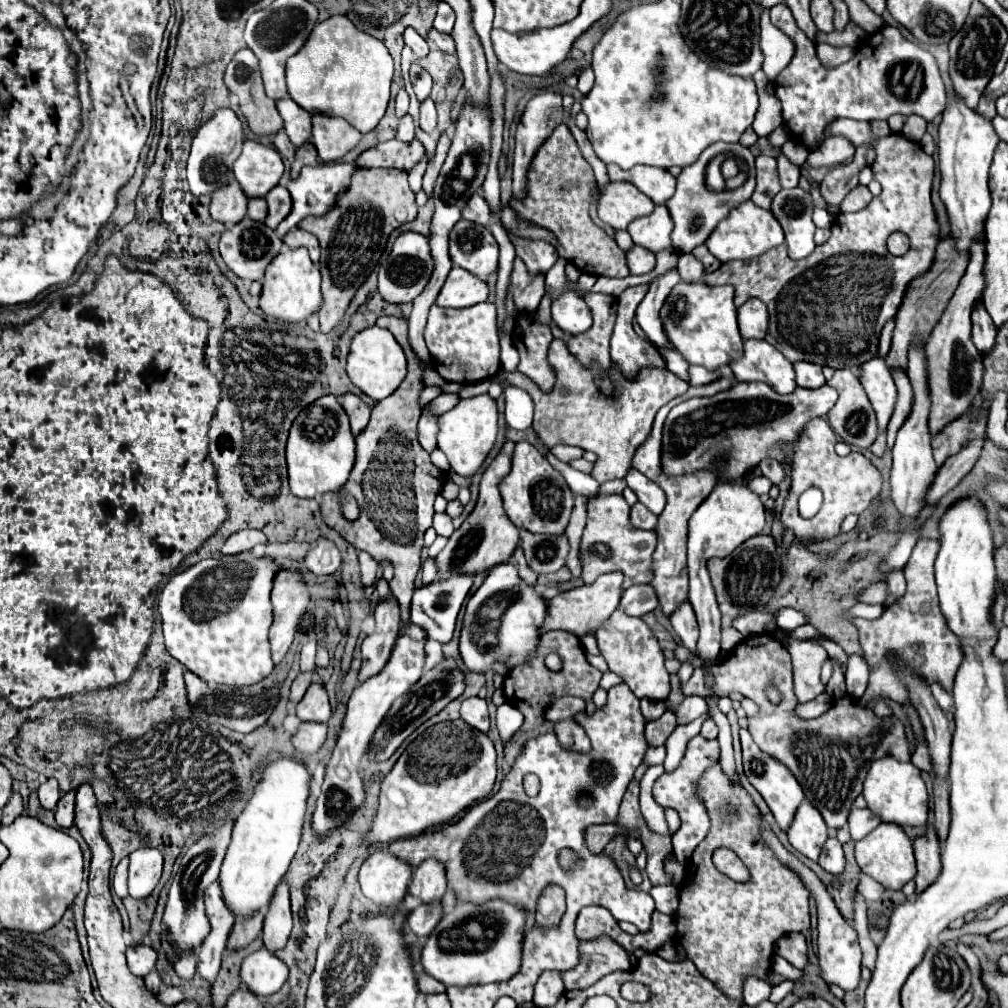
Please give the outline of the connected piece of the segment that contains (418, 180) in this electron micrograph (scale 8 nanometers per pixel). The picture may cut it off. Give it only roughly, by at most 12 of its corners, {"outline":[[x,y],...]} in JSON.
{"outline":[[427,152],[408,174],[410,188],[417,193],[428,165]]}

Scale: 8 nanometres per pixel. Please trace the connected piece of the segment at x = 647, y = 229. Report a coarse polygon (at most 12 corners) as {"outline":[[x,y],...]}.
{"outline":[[666,206],[628,226],[634,244],[658,254],[672,248]]}

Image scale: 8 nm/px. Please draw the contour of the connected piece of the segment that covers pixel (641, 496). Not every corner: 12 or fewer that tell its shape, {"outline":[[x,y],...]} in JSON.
{"outline":[[636,468],[626,472],[628,488],[644,506],[660,514],[664,490]]}

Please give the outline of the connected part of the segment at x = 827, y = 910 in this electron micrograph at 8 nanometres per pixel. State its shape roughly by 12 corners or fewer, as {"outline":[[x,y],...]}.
{"outline":[[760,820],[760,838],[802,880],[818,908],[822,978],[842,990],[860,982],[856,930],[822,880]]}

